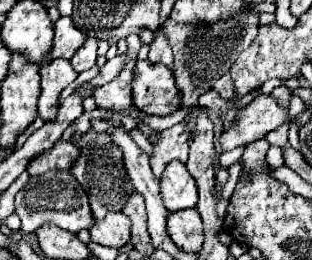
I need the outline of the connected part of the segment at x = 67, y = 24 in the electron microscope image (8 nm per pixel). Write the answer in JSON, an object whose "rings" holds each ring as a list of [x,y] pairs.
{"rings":[[[59,18],[55,22],[55,40],[53,40],[53,58],[71,60],[75,52],[85,44],[87,36],[73,26],[71,18]]]}

